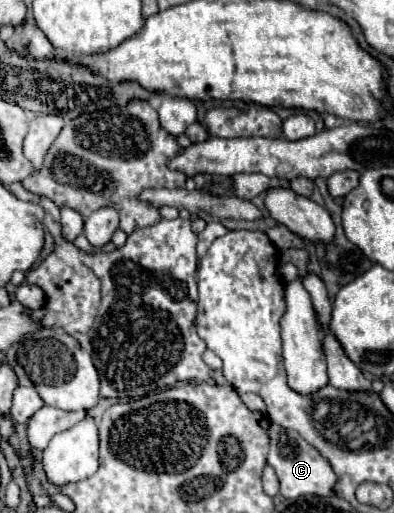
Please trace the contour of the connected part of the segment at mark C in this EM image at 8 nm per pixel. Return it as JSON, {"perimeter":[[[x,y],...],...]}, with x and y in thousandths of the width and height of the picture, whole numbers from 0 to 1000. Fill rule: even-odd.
{"perimeter":[[[685,825],[680,836],[680,852],[685,852],[685,883],[680,883],[680,906],[695,910],[706,934],[711,934],[711,965],[716,969],[761,969],[777,961],[797,961],[797,965],[843,965],[843,949],[848,949],[848,918],[838,914],[838,903],[782,864],[772,860],[746,836],[716,836],[701,825]],[[726,848],[726,864],[711,864],[711,852]]]}

